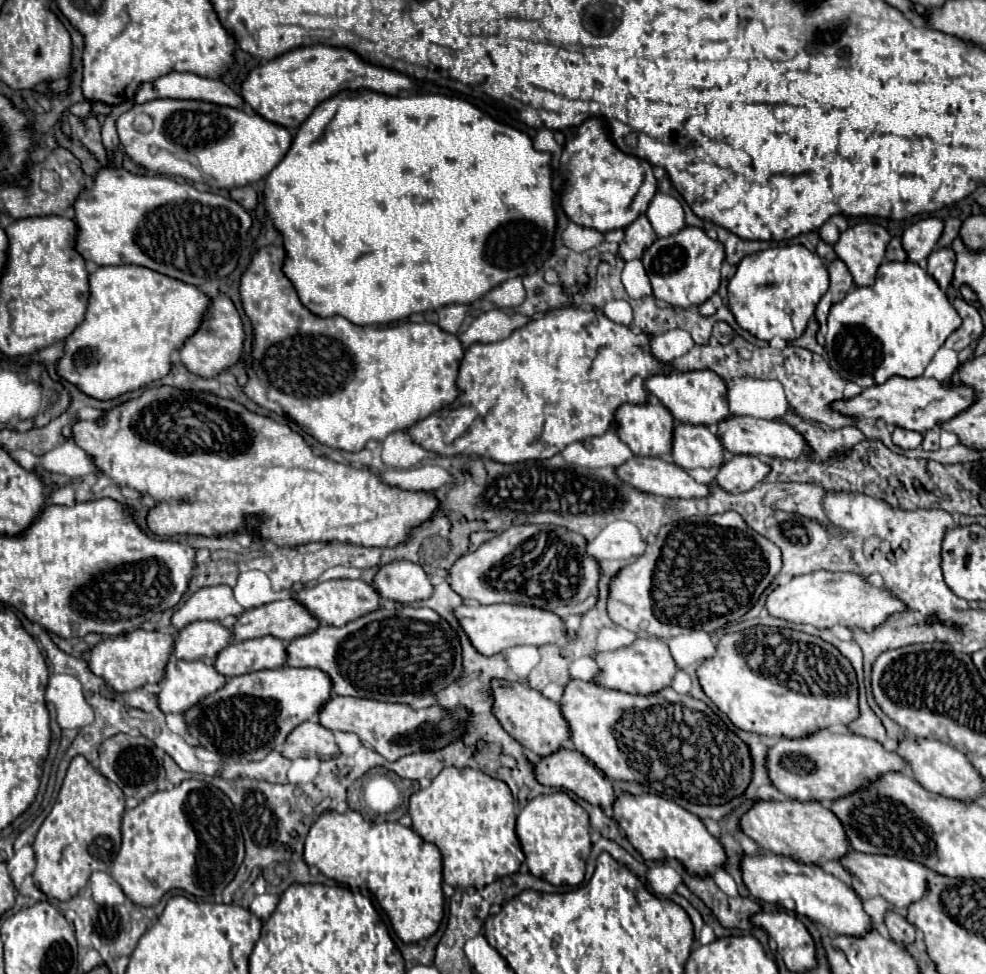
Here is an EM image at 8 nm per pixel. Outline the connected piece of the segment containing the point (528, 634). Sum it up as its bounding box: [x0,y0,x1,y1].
[453,603,567,655]

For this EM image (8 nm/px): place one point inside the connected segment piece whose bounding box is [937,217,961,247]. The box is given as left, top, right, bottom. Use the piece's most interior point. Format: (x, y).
(952, 224)

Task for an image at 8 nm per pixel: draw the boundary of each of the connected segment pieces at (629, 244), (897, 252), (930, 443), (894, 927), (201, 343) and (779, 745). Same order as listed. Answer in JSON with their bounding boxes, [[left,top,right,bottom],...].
[[619,215,657,261],[887,239,907,261],[923,429,939,451],[887,913,915,945],[179,293,245,377],[765,729,905,801]]

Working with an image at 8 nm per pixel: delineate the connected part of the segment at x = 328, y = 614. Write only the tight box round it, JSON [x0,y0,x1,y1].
[293,579,379,625]

